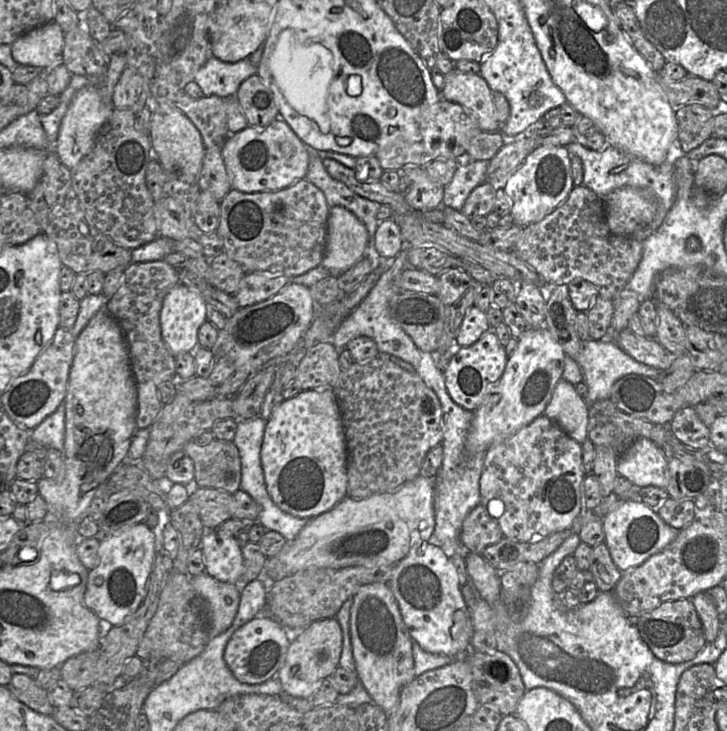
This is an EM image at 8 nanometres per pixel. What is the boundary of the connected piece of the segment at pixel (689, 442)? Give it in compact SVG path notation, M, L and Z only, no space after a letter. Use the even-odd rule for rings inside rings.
M684 406L669 423L669 431L685 446L704 449L710 446L710 430L696 414L694 407Z

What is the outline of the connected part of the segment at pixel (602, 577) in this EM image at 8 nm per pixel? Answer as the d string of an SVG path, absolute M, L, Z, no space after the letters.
M605 542L592 547L593 558L590 571L600 592L612 591L622 576L622 571L613 562Z

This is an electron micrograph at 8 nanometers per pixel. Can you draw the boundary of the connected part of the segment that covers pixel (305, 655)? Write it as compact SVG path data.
M335 617L313 622L293 634L285 662L276 675L284 692L293 697L311 698L321 682L326 678L331 678L339 666L342 644L341 626Z

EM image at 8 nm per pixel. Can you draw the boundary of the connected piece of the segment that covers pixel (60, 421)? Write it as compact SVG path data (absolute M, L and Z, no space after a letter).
M64 401L58 408L46 417L37 427L29 431L29 440L41 444L48 448L55 448L63 453L64 459L64 443L65 443L65 404Z

